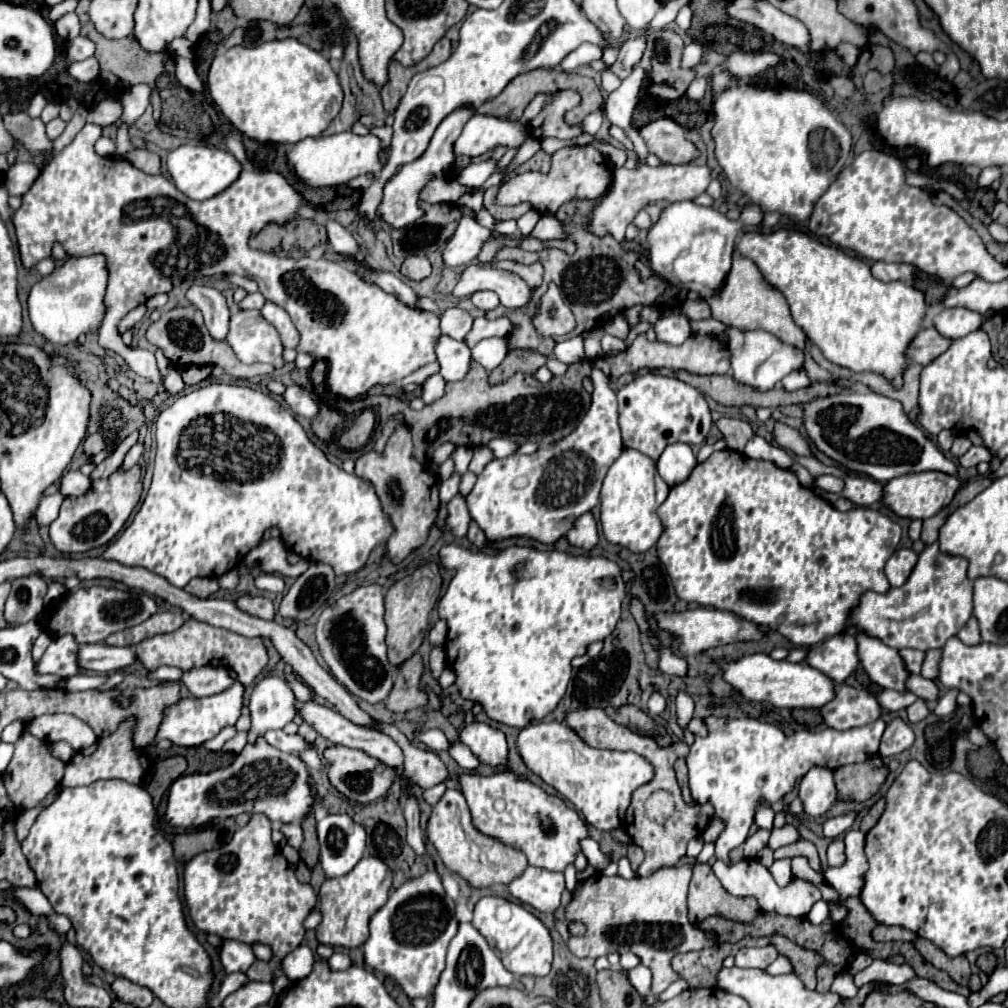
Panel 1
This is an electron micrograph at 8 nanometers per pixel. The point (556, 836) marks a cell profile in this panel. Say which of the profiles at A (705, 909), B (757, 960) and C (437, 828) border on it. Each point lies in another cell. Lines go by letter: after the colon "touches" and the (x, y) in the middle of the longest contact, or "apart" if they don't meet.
A: apart
B: apart
C: touches (488, 836)

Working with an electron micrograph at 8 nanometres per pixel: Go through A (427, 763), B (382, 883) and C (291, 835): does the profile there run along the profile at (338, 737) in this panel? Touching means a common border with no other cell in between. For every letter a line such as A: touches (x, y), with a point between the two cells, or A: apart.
A: touches (395, 742)
B: apart
C: apart

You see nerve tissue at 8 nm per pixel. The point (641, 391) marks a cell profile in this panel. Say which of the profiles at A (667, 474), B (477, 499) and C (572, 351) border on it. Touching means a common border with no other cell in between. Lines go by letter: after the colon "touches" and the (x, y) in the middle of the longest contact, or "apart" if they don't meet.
A: touches (671, 444)
B: touches (618, 419)
C: apart

